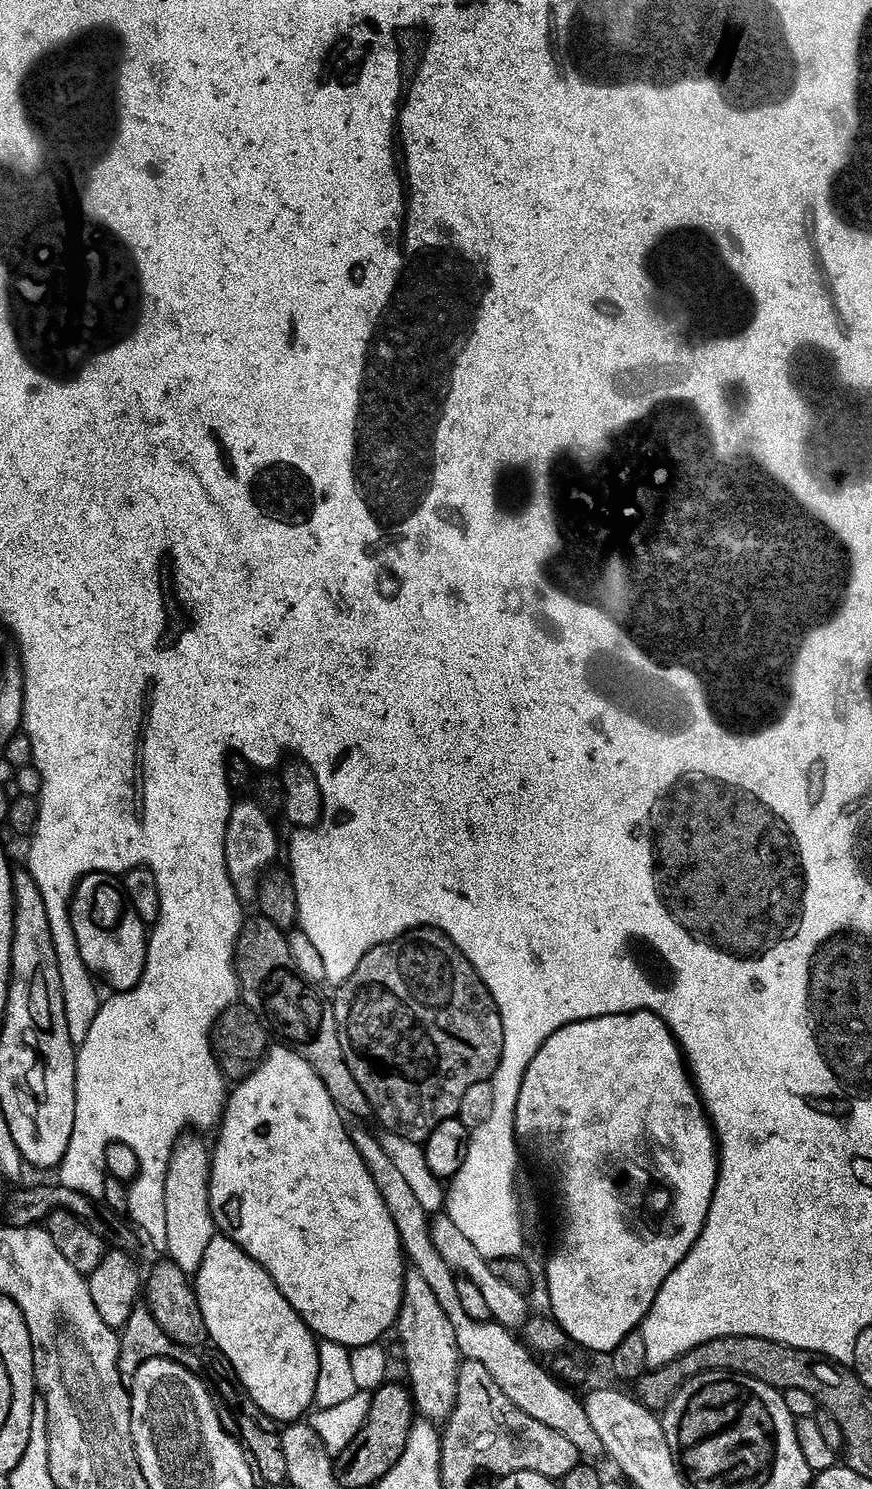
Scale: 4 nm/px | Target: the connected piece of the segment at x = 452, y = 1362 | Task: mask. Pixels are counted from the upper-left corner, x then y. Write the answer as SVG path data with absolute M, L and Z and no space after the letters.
M415 1270L405 1271L404 1291L400 1294L400 1313L396 1315L394 1332L400 1335L400 1348L404 1351L404 1364L408 1367L406 1384L412 1394L415 1411L431 1422L447 1420L454 1406L462 1357L446 1310L434 1296L430 1282Z

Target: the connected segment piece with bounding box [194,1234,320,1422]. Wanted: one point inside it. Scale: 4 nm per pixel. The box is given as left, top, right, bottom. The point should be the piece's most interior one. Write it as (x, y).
(273, 1354)

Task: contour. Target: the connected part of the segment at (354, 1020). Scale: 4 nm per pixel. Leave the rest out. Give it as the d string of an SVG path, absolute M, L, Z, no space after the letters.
M421 926L411 929L410 934L398 936L394 940L387 940L366 950L366 954L362 954L358 966L354 966L354 974L339 981L335 988L336 993L330 1000L330 1006L334 1010L338 1042L342 1042L342 1054L346 1058L346 1066L350 1066L350 1074L354 1074L354 1082L358 1082L358 1086L362 1086L362 1094L366 1094L366 1098L370 1102L372 1116L375 1119L380 1119L379 1127L381 1129L398 1134L402 1138L423 1142L428 1139L434 1126L438 1126L438 1122L455 1117L458 1105L462 1102L462 1093L469 1086L474 1086L474 1082L491 1080L494 1070L498 1066L498 1058L502 1058L502 1042L504 1041L502 1018L498 1014L492 995L486 990L486 986L480 980L474 966L470 966L470 962L462 954L462 950L458 950L458 946L454 946L454 942L448 939L443 932L435 928Z

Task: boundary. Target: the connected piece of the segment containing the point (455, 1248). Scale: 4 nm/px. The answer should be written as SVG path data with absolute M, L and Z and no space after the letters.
M445 1211L435 1213L430 1219L431 1226L431 1242L434 1248L441 1254L442 1260L457 1275L470 1278L474 1286L481 1290L485 1297L486 1306L489 1307L493 1319L510 1330L516 1330L523 1327L528 1320L530 1312L528 1312L527 1297L518 1290L513 1290L506 1282L499 1281L495 1277L494 1272L490 1270L487 1257L479 1253L477 1249L467 1240L466 1234L458 1229L454 1224L454 1220Z

